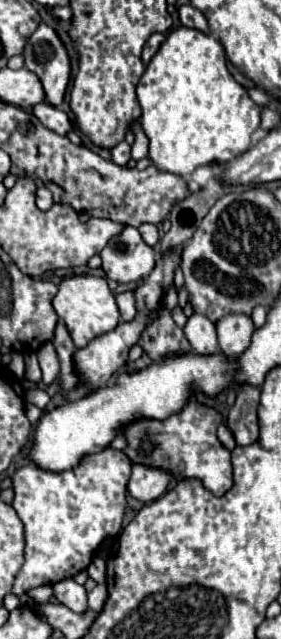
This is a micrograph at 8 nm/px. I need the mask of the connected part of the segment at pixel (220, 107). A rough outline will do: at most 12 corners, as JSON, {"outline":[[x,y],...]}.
{"outline":[[173,29],[137,85],[165,173],[237,159],[261,107],[217,39]]}

